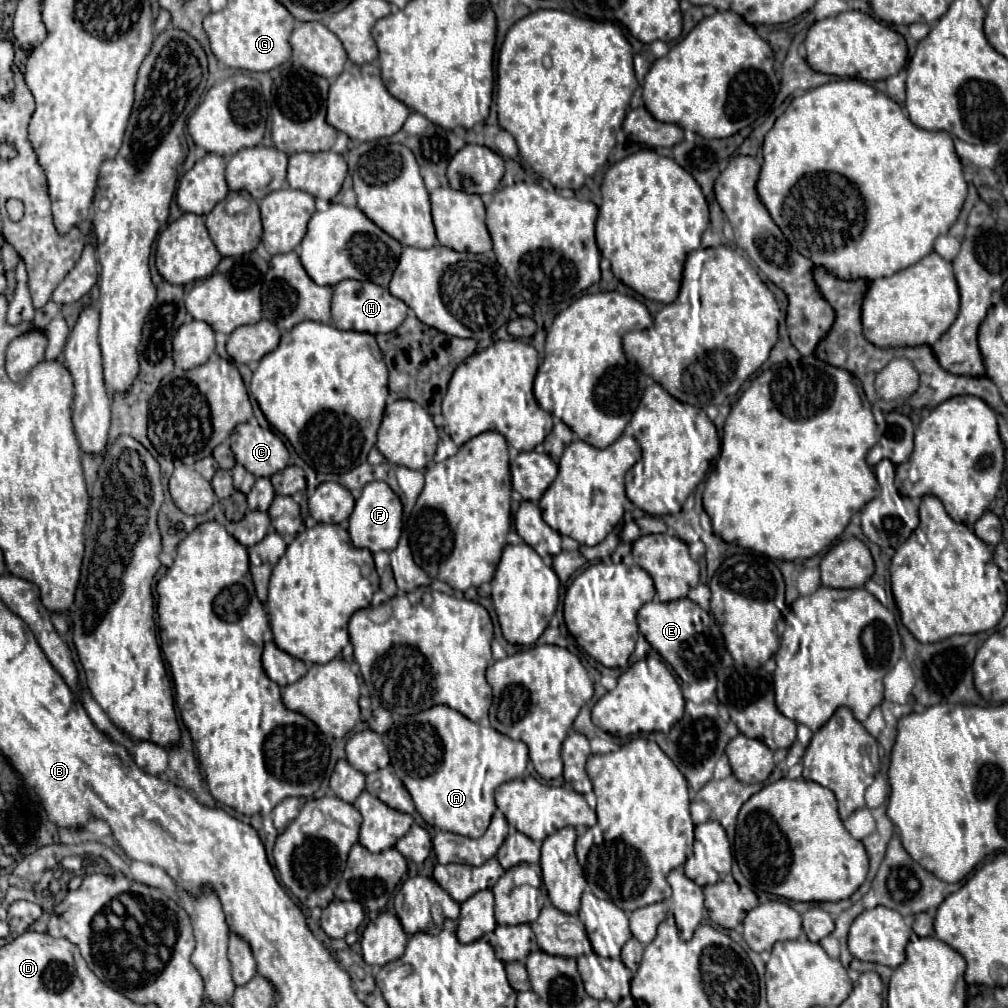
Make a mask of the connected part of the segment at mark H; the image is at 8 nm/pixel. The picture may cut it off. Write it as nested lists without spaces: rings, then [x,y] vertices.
[[[343,280],[333,288],[333,302],[331,302],[331,322],[339,330],[355,330],[367,334],[381,334],[393,332],[401,326],[403,318],[407,316],[407,304],[399,298],[391,296],[391,292],[383,286],[375,286],[373,282],[355,282]]]

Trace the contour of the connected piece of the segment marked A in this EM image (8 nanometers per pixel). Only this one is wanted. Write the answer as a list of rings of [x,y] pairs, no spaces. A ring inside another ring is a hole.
[[[433,706],[423,714],[413,714],[407,718],[399,716],[393,728],[385,734],[385,742],[391,756],[391,766],[409,790],[421,818],[431,826],[467,838],[483,836],[497,808],[493,800],[495,790],[503,782],[519,778],[525,772],[529,760],[529,752],[523,742],[511,740],[509,736],[499,734],[495,728],[483,728],[477,722],[463,718],[463,714],[449,706]]]

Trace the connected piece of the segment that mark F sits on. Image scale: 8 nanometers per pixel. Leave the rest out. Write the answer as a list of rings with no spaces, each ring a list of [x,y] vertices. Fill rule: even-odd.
[[[369,482],[363,488],[361,498],[355,502],[355,510],[349,518],[349,534],[355,548],[367,548],[373,554],[381,550],[391,552],[401,536],[401,512],[399,496],[385,482]]]

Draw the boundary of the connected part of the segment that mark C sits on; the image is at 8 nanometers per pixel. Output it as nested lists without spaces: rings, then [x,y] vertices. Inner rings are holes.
[[[245,422],[235,428],[229,438],[231,450],[241,466],[257,478],[271,478],[289,462],[289,452],[281,438],[257,422]]]

